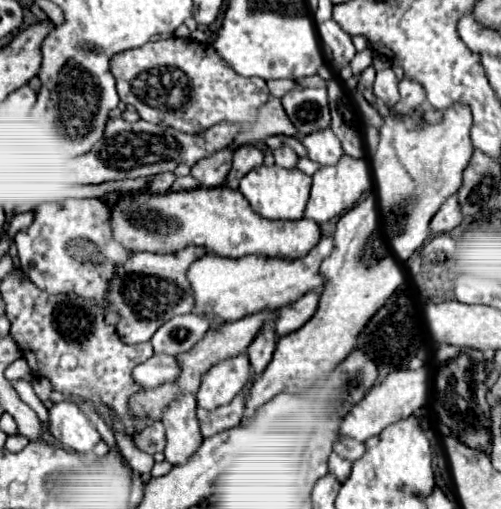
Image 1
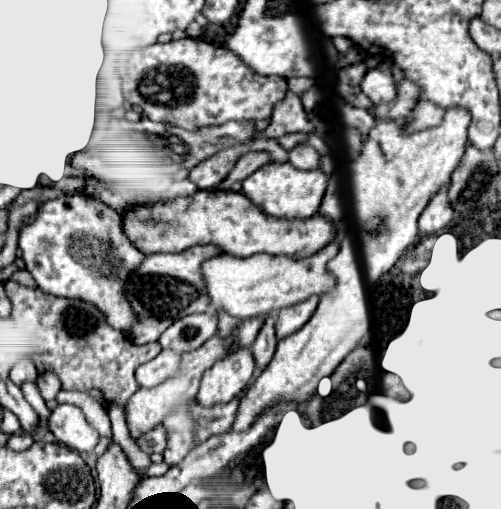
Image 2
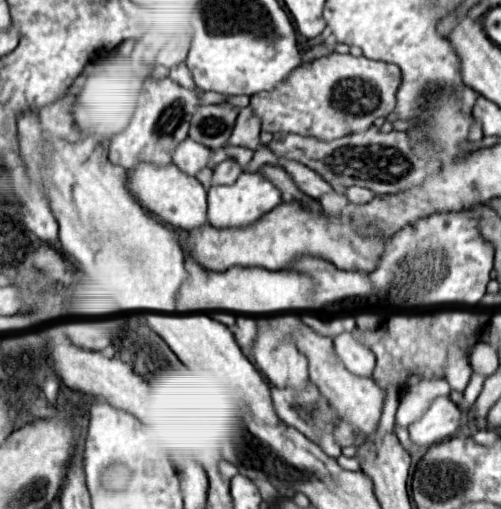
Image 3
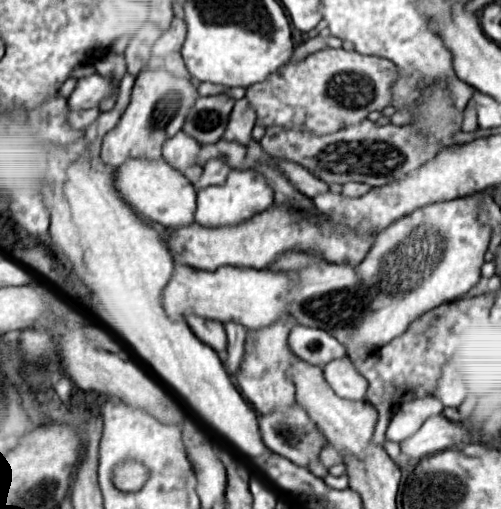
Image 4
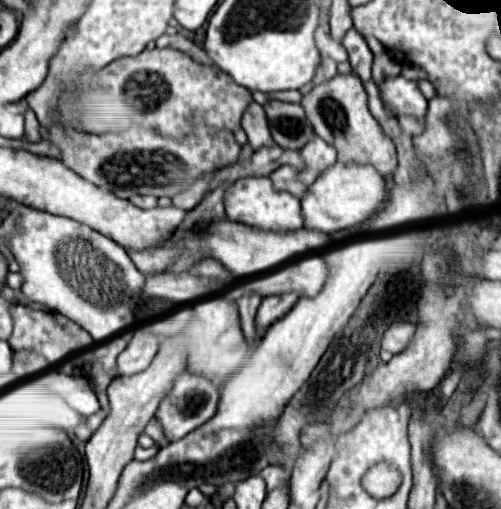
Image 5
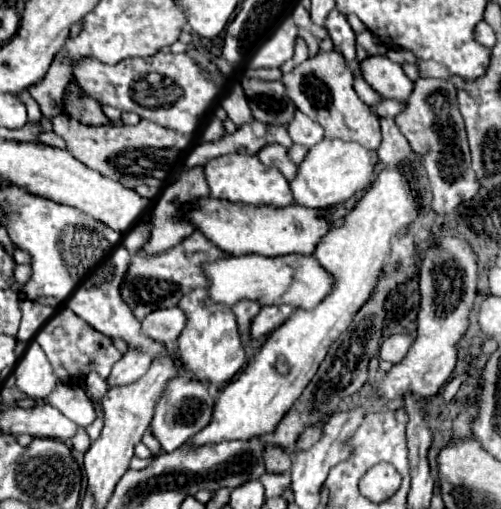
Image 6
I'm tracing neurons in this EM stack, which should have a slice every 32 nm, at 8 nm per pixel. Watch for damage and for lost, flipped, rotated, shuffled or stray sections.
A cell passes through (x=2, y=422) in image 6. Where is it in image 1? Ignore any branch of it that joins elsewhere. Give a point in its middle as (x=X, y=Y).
(x=68, y=424)

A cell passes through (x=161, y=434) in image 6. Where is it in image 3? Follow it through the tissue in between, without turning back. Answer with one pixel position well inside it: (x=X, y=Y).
(x=300, y=410)

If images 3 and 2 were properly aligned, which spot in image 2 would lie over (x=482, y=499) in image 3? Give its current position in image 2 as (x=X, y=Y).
(x=26, y=502)

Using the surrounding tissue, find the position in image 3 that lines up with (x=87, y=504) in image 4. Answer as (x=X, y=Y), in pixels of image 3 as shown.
(x=76, y=504)

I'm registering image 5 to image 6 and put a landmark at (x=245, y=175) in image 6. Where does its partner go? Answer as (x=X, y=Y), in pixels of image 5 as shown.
(x=260, y=197)

